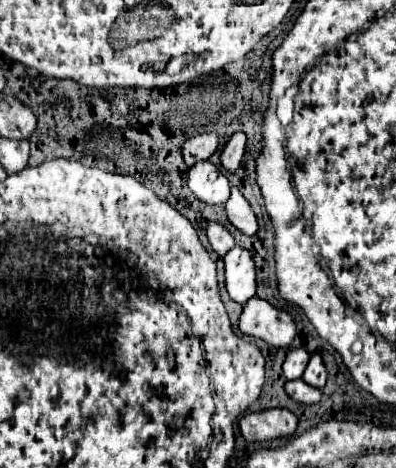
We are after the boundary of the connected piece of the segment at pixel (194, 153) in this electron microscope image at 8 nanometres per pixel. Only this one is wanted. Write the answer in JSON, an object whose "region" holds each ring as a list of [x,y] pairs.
{"region":[[[202,133],[196,137],[190,137],[184,145],[182,145],[182,157],[184,163],[188,167],[192,167],[192,163],[198,161],[206,161],[210,159],[210,155],[216,151],[220,137],[216,133]]]}

